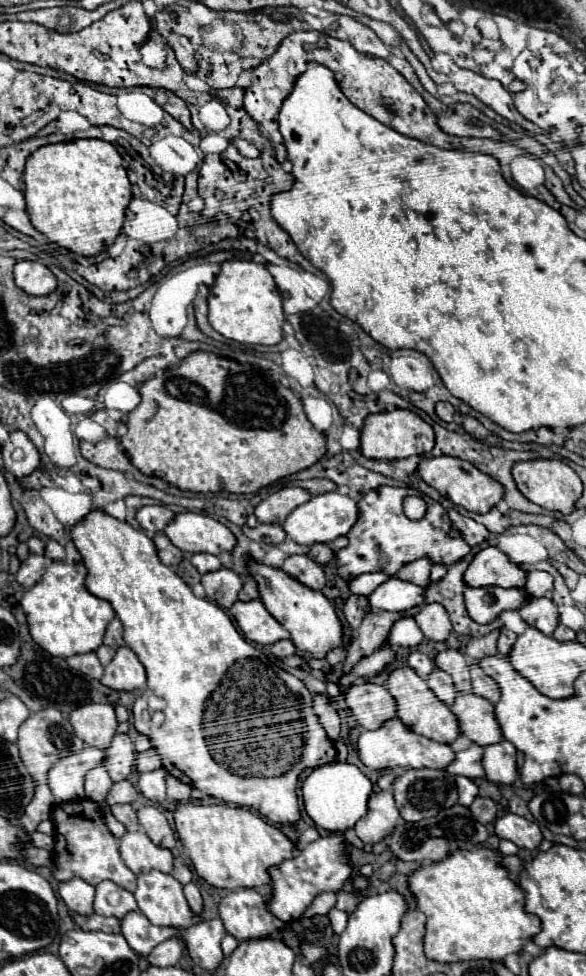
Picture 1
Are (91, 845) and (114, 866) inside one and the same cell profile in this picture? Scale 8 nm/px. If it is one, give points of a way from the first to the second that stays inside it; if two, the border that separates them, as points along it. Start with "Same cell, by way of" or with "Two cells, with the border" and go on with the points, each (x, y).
Same cell, by way of (110, 845)

